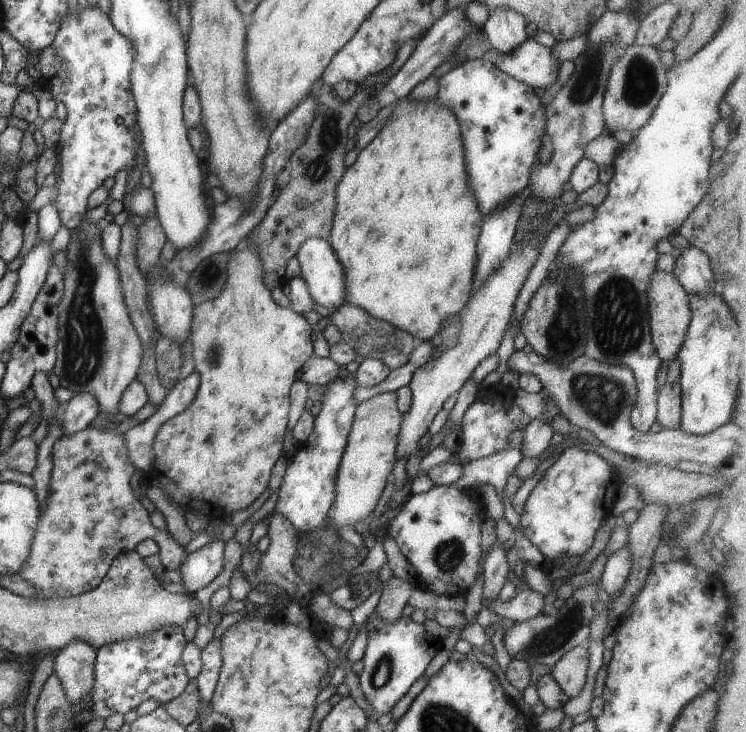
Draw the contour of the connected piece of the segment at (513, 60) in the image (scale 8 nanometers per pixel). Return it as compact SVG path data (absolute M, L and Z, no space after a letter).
M529 38L507 54L489 48L484 58L489 59L497 70L535 90L554 84L560 66L549 47L543 47Z

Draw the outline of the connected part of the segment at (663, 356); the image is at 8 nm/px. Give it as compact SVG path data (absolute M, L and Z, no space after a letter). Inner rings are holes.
M653 270L647 284L648 312L651 344L660 360L675 359L677 350L685 338L690 318L688 294L681 288L672 272Z

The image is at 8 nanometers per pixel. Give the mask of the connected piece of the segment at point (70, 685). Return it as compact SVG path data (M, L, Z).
M71 640L67 646L63 646L56 654L52 672L55 672L55 676L59 678L63 694L70 704L75 704L75 702L79 704L83 698L87 698L91 694L95 655L96 649L89 646L87 642L81 642L81 640Z

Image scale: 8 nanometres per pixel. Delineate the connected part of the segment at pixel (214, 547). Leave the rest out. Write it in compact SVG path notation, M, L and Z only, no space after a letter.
M213 539L188 554L179 565L179 574L183 588L189 595L207 586L222 570L224 542Z

